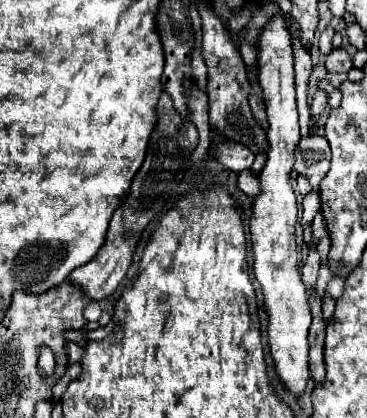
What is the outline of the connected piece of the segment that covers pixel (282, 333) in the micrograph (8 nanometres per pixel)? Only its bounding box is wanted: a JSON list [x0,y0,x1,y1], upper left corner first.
[249,20,311,400]

